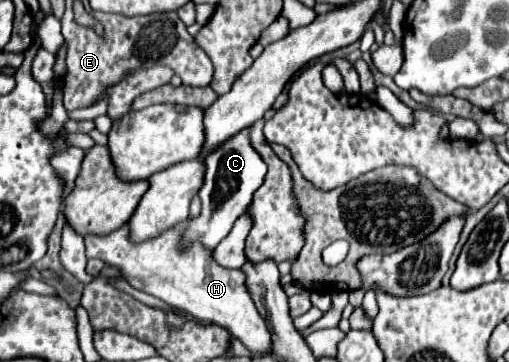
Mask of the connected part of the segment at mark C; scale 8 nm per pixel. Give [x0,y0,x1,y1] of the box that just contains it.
[185,128,267,248]

